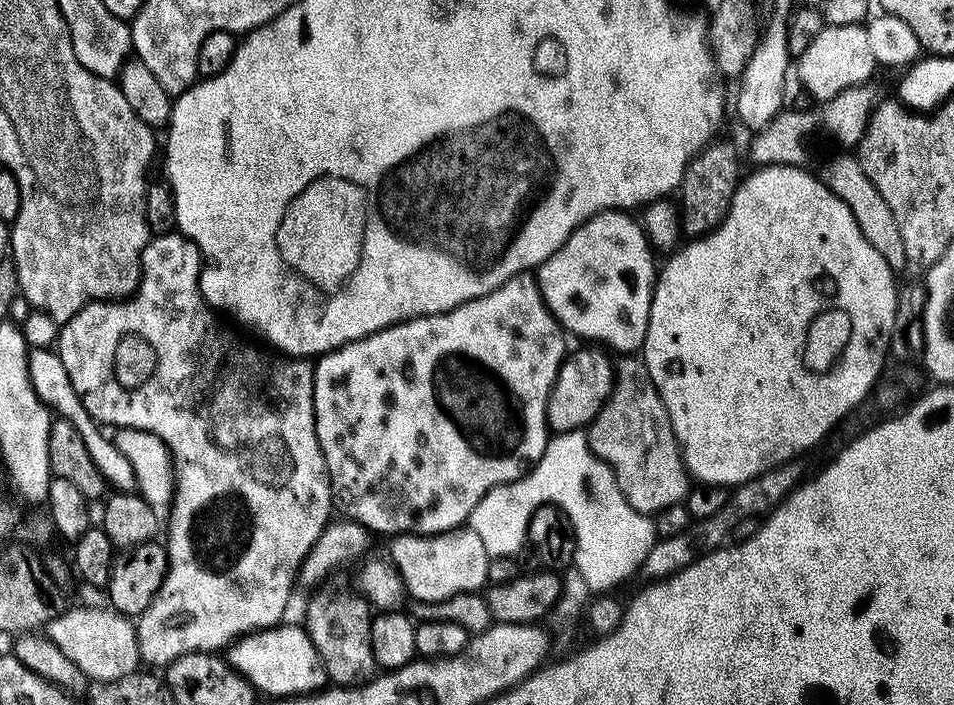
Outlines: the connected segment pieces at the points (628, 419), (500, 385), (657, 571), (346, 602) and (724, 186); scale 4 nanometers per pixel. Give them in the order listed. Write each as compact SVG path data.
M624 354L619 359L614 364L610 398L586 429L588 445L599 460L611 466L618 490L622 490L630 506L651 517L670 506L684 503L688 497L690 477L670 414L643 359L636 354Z
M527 271L518 273L490 294L468 300L449 312L437 312L435 316L415 316L412 320L391 324L388 328L363 336L361 340L353 340L350 344L343 344L332 352L324 353L314 364L314 418L318 442L328 467L335 511L341 512L341 517L367 528L369 533L385 532L388 538L400 533L436 536L461 527L474 506L482 502L491 488L514 482L542 458L550 439L546 418L548 395L556 380L556 372L566 359L564 339L566 333L546 306L540 293L540 283L531 271Z
M798 460L788 461L754 477L753 480L735 485L731 489L726 506L722 510L718 510L718 514L713 514L711 518L705 520L695 521L689 528L682 530L682 534L657 539L650 554L646 554L639 575L645 576L643 579L648 582L659 580L665 576L673 576L678 570L690 566L700 556L705 556L708 552L715 552L717 548L721 547L729 539L730 530L742 518L767 516L805 477L806 473L800 463L802 462Z
M325 583L311 593L303 627L320 655L325 677L336 686L355 686L371 680L378 669L370 642L372 616L369 605L355 591L340 584Z
M717 139L700 149L686 166L684 177L678 189L678 211L680 227L688 238L707 236L724 221L730 210L730 202L736 193L736 186L742 179L740 160L736 148L728 140Z

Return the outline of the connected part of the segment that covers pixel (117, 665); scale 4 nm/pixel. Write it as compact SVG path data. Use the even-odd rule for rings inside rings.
M108 606L79 607L69 607L48 623L48 639L54 641L58 650L62 650L62 654L66 654L66 658L70 658L70 662L74 662L74 666L78 666L78 670L82 670L89 681L113 680L137 671L142 661L136 641L135 623Z

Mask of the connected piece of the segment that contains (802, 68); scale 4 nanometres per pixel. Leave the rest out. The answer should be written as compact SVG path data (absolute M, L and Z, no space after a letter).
M864 24L854 26L826 26L806 46L806 50L795 61L794 72L800 75L802 88L814 96L817 101L831 100L842 90L853 88L873 79L872 68L877 67L874 54L870 54L870 41L866 38Z

